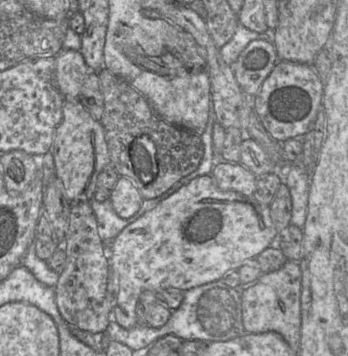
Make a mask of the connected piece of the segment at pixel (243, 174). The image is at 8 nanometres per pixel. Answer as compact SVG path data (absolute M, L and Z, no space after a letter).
M223 161L215 165L210 174L219 189L253 196L257 177L240 163Z

